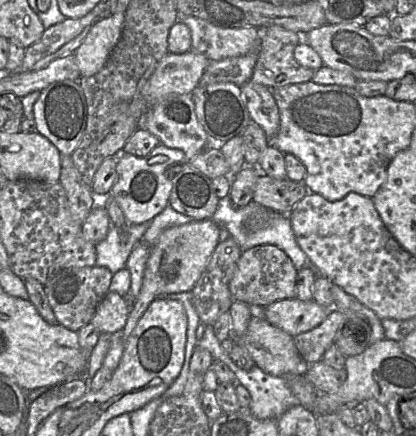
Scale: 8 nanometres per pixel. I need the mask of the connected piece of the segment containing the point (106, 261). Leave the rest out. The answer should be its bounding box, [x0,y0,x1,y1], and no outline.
[95,222,150,274]

